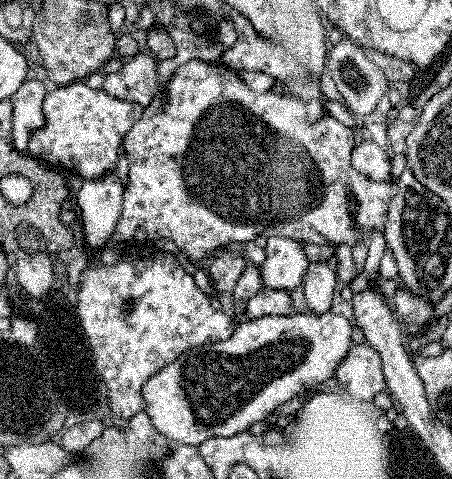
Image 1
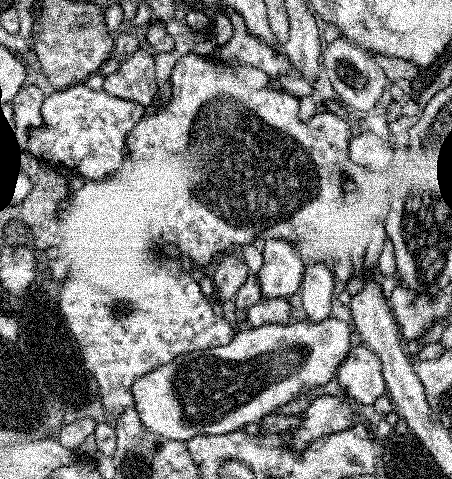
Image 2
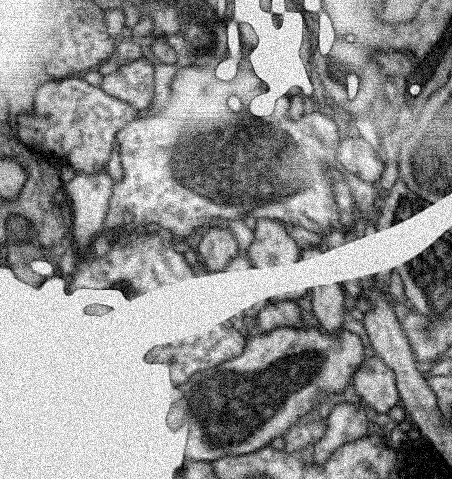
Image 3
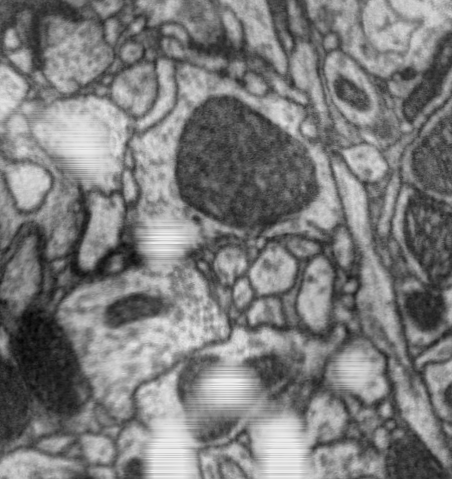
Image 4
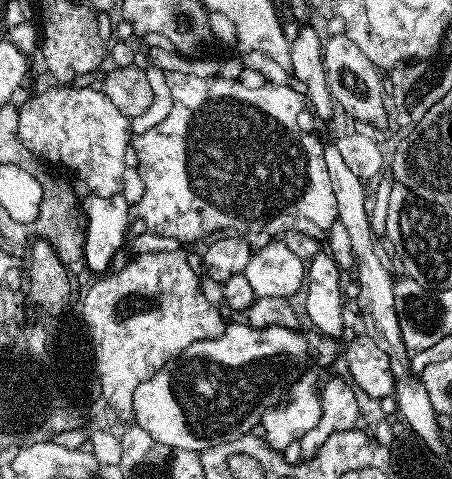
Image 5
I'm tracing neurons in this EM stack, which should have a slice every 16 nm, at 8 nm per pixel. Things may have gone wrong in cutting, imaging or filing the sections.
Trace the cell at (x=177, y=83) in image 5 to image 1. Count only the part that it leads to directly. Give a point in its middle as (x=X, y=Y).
(x=257, y=168)

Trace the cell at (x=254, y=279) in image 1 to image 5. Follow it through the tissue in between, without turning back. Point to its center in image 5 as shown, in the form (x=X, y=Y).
(x=240, y=297)

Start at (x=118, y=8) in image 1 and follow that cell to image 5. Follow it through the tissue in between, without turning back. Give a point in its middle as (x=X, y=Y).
(x=106, y=23)

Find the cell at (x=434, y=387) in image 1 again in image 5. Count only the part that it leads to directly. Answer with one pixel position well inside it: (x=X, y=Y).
(x=451, y=382)

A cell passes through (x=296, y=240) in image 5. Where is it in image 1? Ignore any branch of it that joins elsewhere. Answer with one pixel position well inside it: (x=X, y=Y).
(x=316, y=254)

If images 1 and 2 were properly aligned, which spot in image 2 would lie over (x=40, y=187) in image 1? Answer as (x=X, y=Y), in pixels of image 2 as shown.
(x=38, y=186)

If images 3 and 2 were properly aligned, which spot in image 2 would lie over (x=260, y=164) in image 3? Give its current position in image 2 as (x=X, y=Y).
(x=270, y=178)

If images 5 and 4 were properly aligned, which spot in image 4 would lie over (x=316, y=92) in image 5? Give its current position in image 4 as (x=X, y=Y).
(x=316, y=103)

